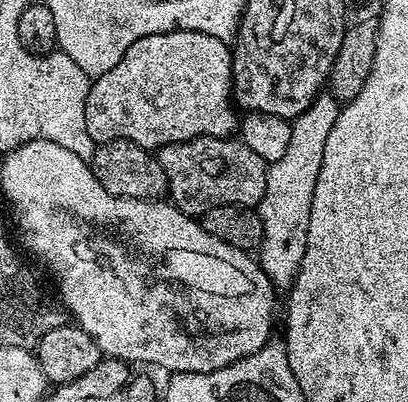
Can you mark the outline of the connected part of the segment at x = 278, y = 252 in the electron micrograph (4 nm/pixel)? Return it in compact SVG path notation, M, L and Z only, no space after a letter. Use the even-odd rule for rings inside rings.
M319 93L308 110L292 120L289 147L285 149L284 156L268 167L265 194L257 205L263 223L263 245L257 249L257 259L271 283L276 286L290 286L305 258L309 218L313 210L313 190L317 186L317 174L321 174L325 141L339 117L340 107L331 93Z

